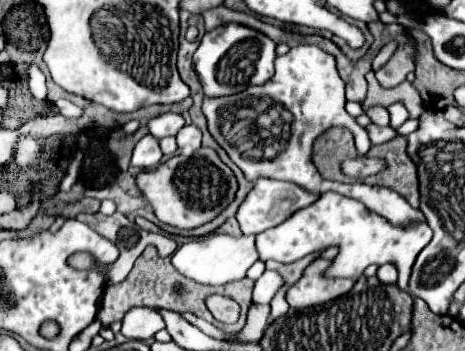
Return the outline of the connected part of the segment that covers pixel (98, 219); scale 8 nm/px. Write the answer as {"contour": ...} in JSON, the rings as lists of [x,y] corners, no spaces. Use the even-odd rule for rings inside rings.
{"contour":[[[80,213],[76,219],[78,219],[78,221],[84,221],[86,225],[90,225],[90,227],[92,227],[94,231],[98,231],[100,235],[112,239],[112,241],[118,245],[118,249],[120,249],[120,257],[118,257],[114,263],[110,263],[110,265],[102,265],[100,269],[102,275],[106,277],[106,283],[108,283],[108,285],[116,285],[116,283],[124,281],[126,275],[130,273],[130,269],[132,269],[136,257],[138,257],[148,245],[154,245],[154,247],[158,249],[158,255],[160,255],[160,257],[168,257],[168,255],[172,255],[172,253],[176,251],[176,241],[174,241],[168,233],[150,233],[150,231],[144,231],[144,229],[140,229],[136,223],[132,223],[128,217],[120,215],[120,213],[114,213],[112,217],[106,217],[106,215],[102,215],[102,213],[94,213],[94,215]]]}

